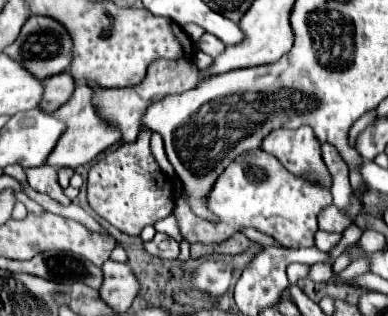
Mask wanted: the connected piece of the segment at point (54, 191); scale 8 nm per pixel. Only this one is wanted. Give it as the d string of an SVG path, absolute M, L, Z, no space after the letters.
M43 165L43 167L33 167L33 169L27 169L27 181L29 185L39 191L39 193L47 193L49 197L53 197L55 201L59 201L61 205L69 205L71 199L63 193L61 185L57 183L57 169L55 167L49 167L49 165Z

